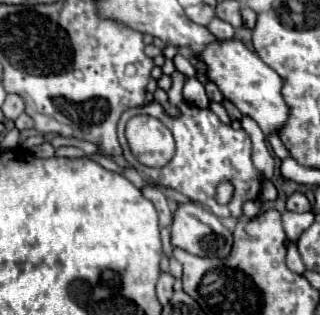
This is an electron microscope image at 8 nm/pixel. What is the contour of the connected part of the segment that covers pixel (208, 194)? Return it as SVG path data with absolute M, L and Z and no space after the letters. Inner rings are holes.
M174 73L172 75L172 87L168 91L168 97L170 97L170 103L176 105L180 109L180 115L178 117L170 117L160 103L148 103L144 107L134 107L134 109L128 109L122 117L120 117L120 123L118 123L118 139L120 139L120 145L124 149L124 159L128 161L130 167L138 169L140 173L146 173L150 175L158 185L164 185L164 187L172 187L176 191L180 191L182 195L186 195L190 201L196 201L196 203L202 203L204 207L208 207L210 211L214 211L218 217L242 217L242 205L244 201L248 199L256 199L258 193L260 193L260 187L262 187L262 175L258 173L258 169L252 165L252 143L250 143L250 137L244 129L232 129L230 125L222 123L210 109L200 109L196 105L190 105L182 99L182 85L184 85L184 75L182 73ZM134 115L152 115L156 119L162 119L162 123L172 131L174 139L176 139L176 155L172 157L172 161L160 169L152 169L152 167L144 167L138 159L134 159L134 155L130 153L128 149L128 143L126 143L126 137L124 137L124 127L126 127L126 121ZM228 179L232 185L234 185L234 197L232 201L222 207L216 203L214 199L214 193L216 193L216 185L220 181Z

